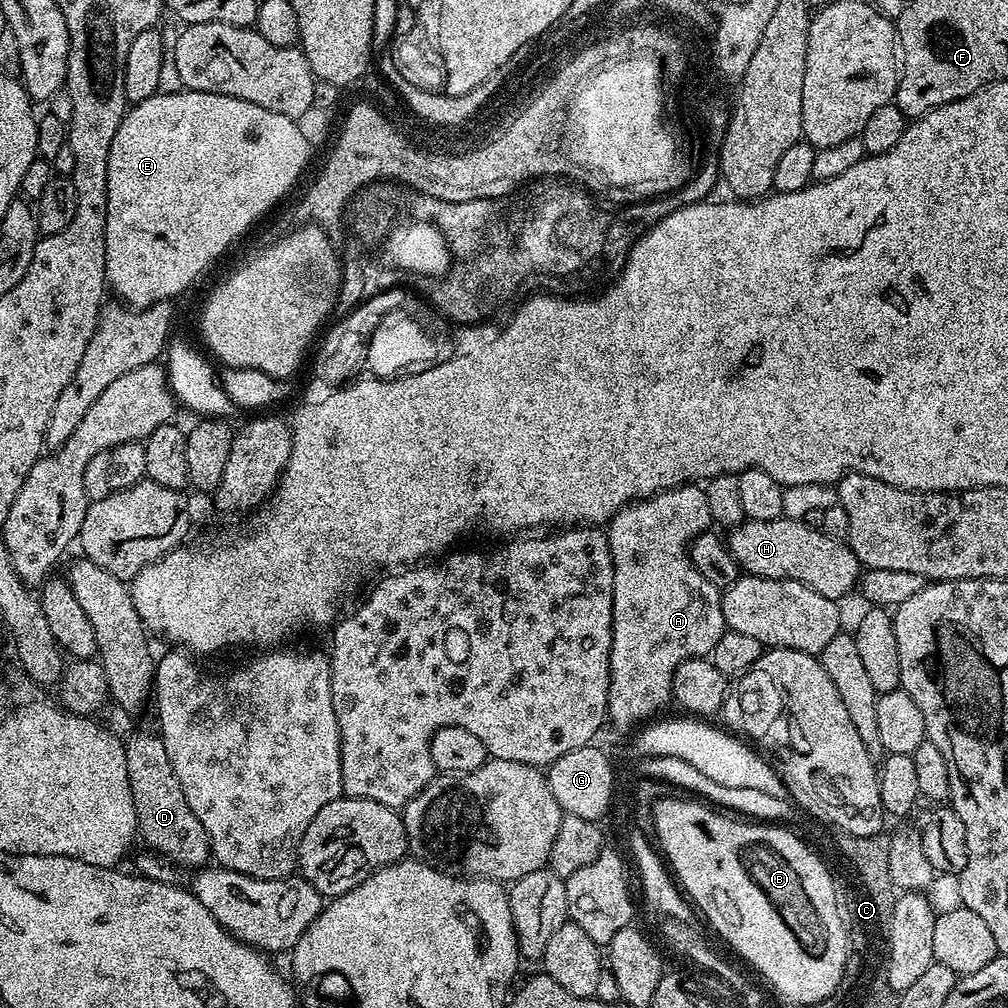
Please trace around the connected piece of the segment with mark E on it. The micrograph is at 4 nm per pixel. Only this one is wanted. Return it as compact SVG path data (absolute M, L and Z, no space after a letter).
M179 90L146 98L141 104L133 104L127 109L114 134L114 142L110 146L110 162L108 163L108 201L106 202L106 274L107 287L121 296L129 309L143 310L152 304L171 301L171 296L180 296L263 212L268 212L292 187L296 179L304 172L308 164L310 145L302 138L295 119L291 116L274 114L274 110L262 110L262 106L254 106L254 102L239 100L233 96L223 96L213 92L193 92Z

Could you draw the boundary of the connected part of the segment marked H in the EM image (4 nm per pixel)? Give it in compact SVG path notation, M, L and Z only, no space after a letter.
M745 519L727 533L726 539L741 573L802 582L802 586L810 586L810 590L818 590L818 594L826 594L826 598L837 602L843 601L843 596L859 585L862 565L849 544L830 538L819 528L806 526L803 520Z

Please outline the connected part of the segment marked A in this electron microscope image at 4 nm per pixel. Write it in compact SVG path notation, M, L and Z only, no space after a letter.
M696 482L666 488L657 496L627 504L607 521L608 545L614 566L607 719L616 728L635 729L660 714L655 712L662 711L672 700L674 670L687 660L711 657L714 646L718 646L718 638L722 638L726 630L722 618L721 589L706 582L706 578L694 570L694 562L690 562L688 557L688 545L693 538L712 527L706 494Z

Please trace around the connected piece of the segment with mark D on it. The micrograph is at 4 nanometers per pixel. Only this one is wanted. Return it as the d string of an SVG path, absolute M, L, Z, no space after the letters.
M140 728L125 739L126 772L134 798L137 831L151 851L168 857L179 867L203 867L210 858L208 835L179 785L174 766L167 757L164 740L155 729Z

